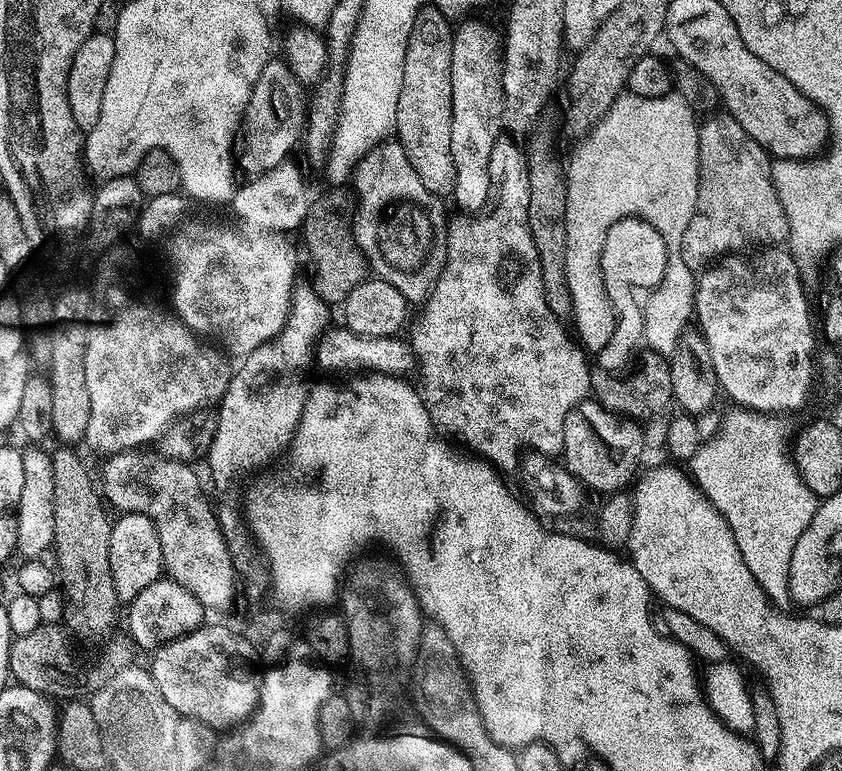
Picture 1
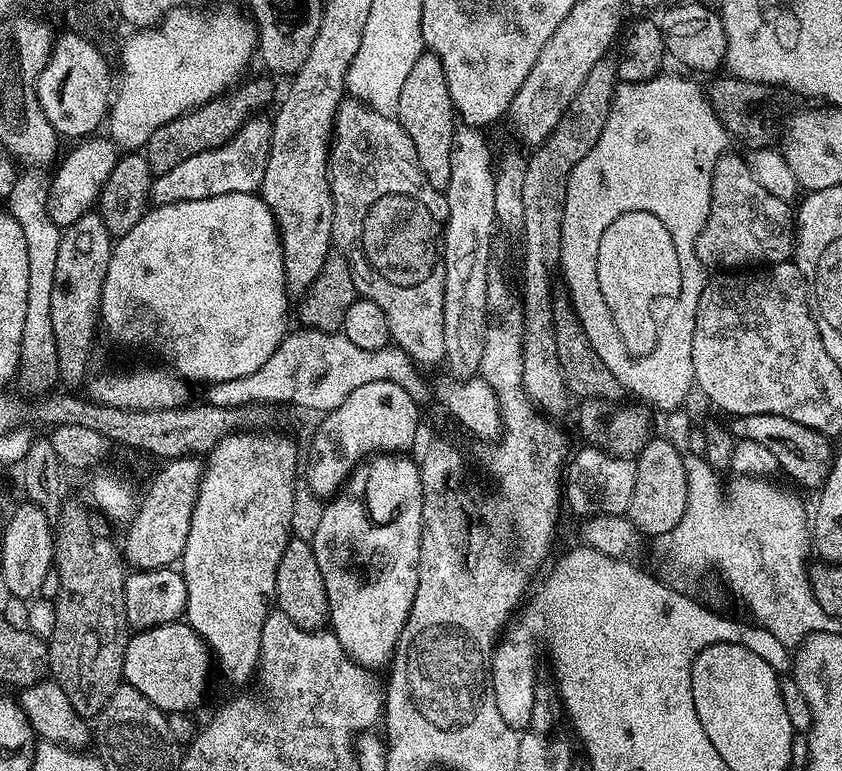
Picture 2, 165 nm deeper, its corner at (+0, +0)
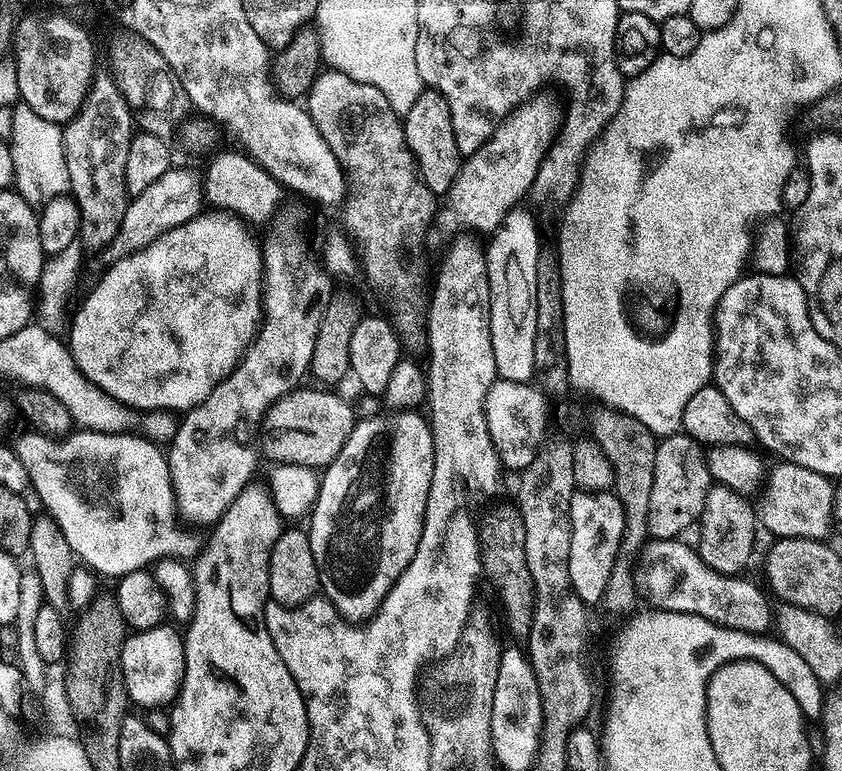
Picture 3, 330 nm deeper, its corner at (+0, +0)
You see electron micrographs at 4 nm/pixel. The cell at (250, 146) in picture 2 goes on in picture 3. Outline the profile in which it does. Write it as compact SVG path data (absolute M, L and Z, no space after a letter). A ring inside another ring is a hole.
M169 167L168 172L162 174L162 178L158 178L158 182L146 186L142 194L129 199L128 209L122 218L118 234L114 242L106 247L105 257L108 256L107 259L114 262L120 260L123 256L129 256L150 246L150 242L154 242L154 238L158 238L163 232L169 232L190 222L195 216L201 215L200 200L202 204L201 177L187 172L184 168Z

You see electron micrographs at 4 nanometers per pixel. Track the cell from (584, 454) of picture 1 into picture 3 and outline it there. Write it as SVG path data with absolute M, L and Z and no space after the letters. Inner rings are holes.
M577 490L570 498L570 586L585 606L599 605L624 537L624 510L615 491Z

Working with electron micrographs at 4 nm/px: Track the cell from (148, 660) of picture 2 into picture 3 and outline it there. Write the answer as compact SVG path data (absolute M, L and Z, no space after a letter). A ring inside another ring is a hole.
M163 623L150 630L133 631L120 648L124 689L128 691L129 701L133 705L141 704L144 710L163 709L171 705L180 695L180 684L184 680L184 637L179 631L176 633L174 629L168 627L167 623Z

